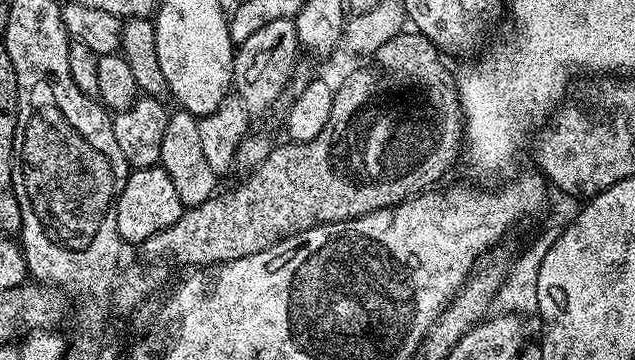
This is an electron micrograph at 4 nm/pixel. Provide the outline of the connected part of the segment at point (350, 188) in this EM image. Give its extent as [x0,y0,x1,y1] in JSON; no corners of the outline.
[142,30,464,266]

